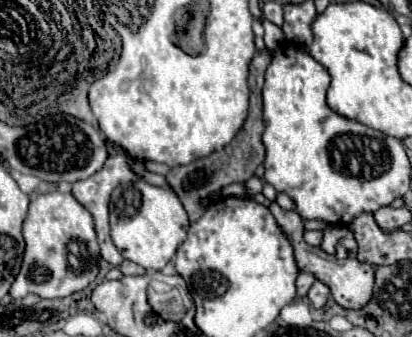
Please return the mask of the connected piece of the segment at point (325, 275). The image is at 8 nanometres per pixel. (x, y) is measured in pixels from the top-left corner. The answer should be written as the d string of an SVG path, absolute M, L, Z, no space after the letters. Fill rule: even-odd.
M271 203L269 205L277 225L283 229L283 233L287 235L287 239L291 241L293 245L293 253L295 253L295 263L299 267L299 271L307 271L311 275L315 275L321 283L325 283L333 295L333 299L345 307L345 309L361 309L363 305L367 305L367 301L371 299L371 289L373 289L373 281L375 281L375 275L373 275L373 267L367 265L367 263L361 263L357 259L345 259L345 261L339 261L335 255L327 255L325 251L321 251L319 247L311 247L305 243L303 239L303 219L295 213L295 211L285 211L281 209L277 203Z

